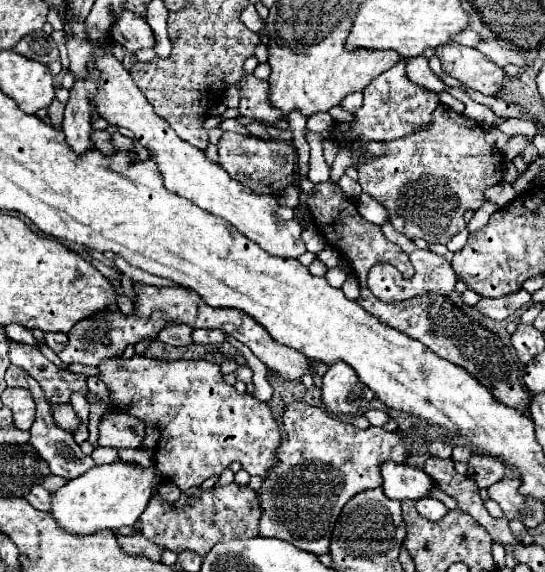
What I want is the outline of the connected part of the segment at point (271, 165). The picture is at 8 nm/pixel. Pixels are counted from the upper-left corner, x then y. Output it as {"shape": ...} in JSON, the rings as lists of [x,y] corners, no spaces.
{"shape":[[[224,132],[218,142],[218,164],[228,172],[228,176],[232,176],[240,184],[260,194],[278,196],[286,184],[292,184],[294,162],[296,162],[296,150],[284,142],[266,142],[236,132]]]}

